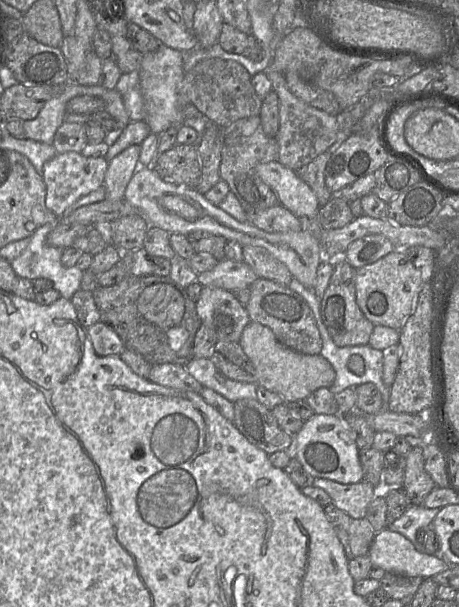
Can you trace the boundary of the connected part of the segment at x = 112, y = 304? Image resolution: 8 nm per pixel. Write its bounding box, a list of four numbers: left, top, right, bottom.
[92,275,202,366]

